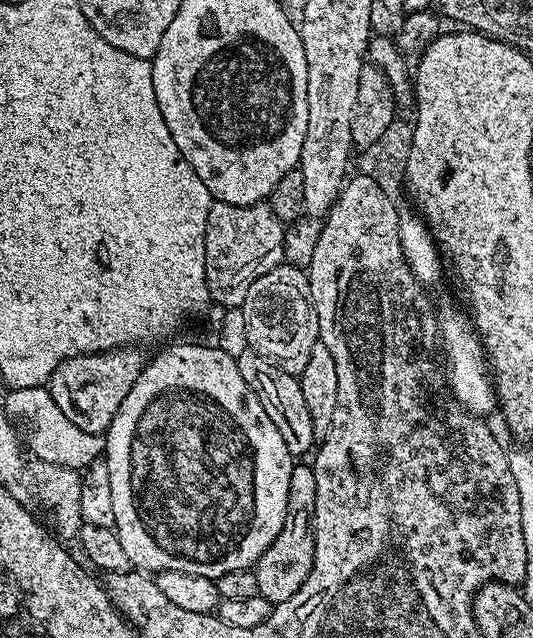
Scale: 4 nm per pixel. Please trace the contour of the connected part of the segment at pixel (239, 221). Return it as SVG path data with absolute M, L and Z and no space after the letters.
M223 202L211 205L204 236L206 279L211 299L222 308L241 307L248 288L252 288L264 272L283 265L285 252L284 224L270 211L269 205L237 206Z

